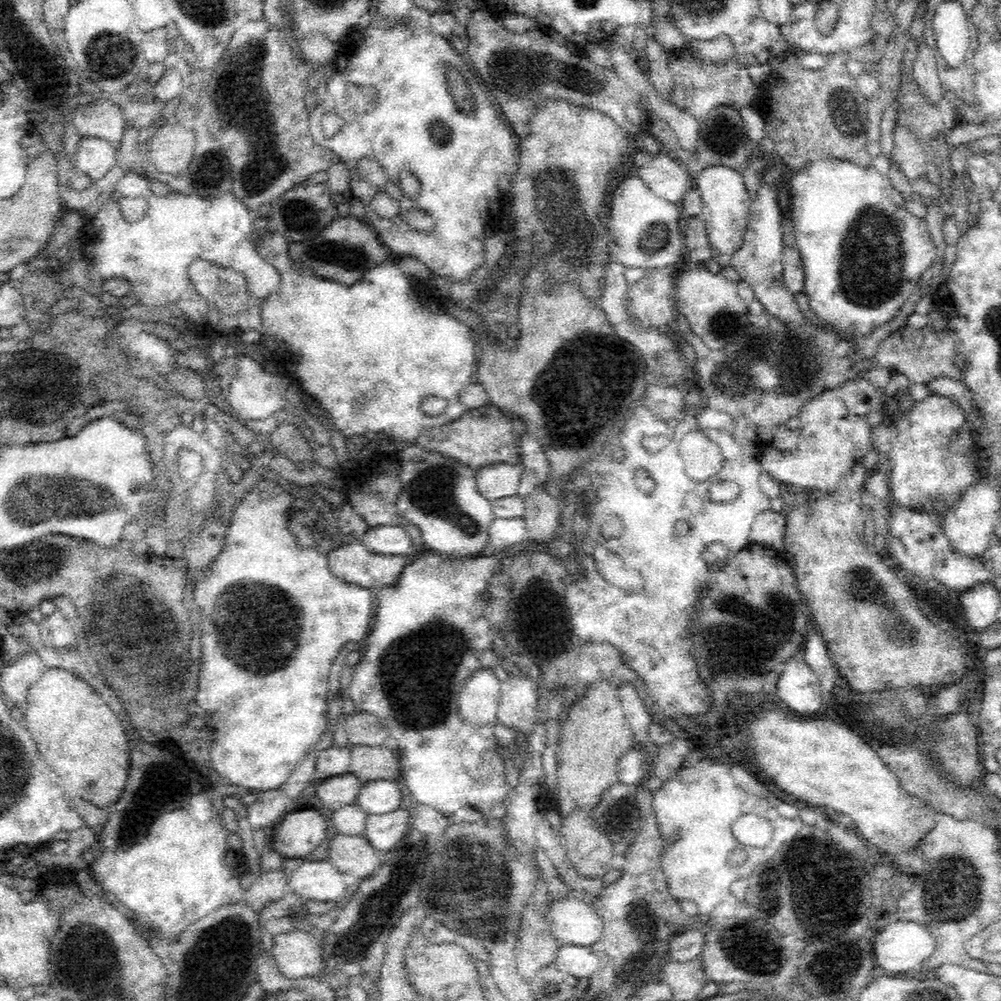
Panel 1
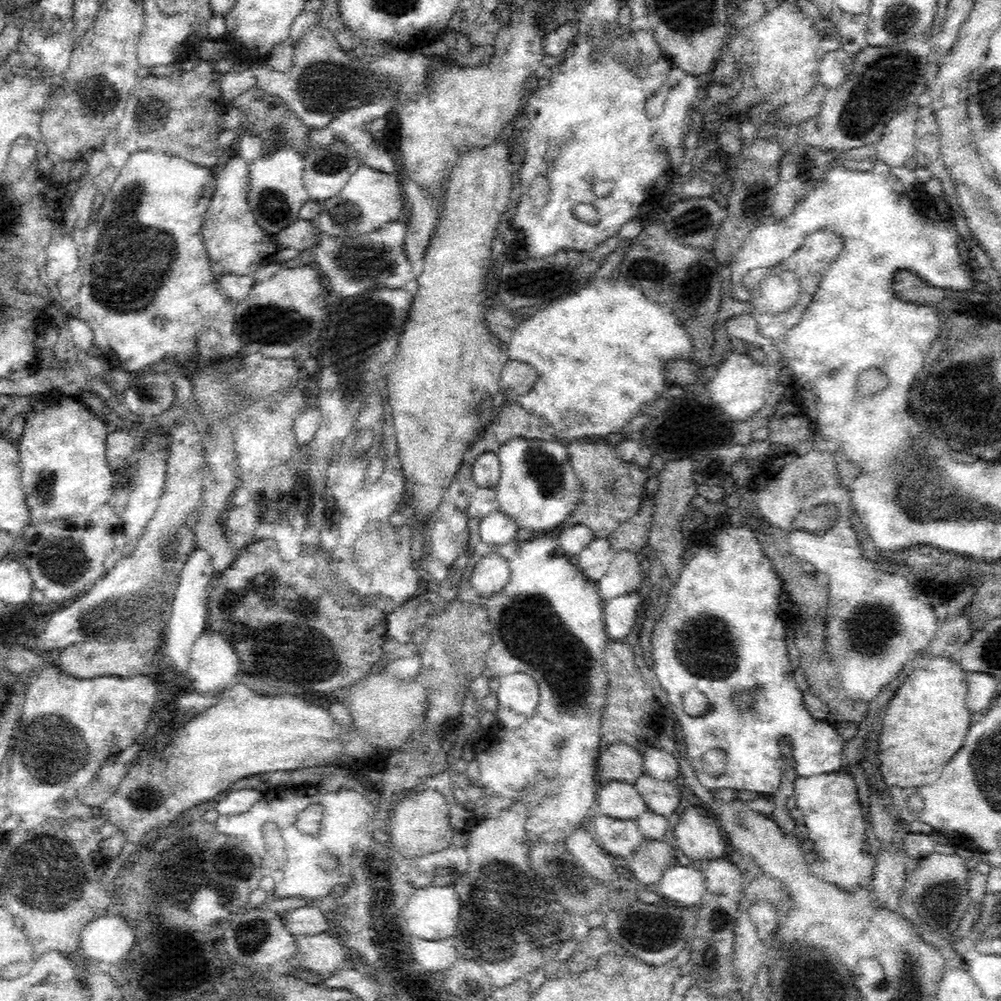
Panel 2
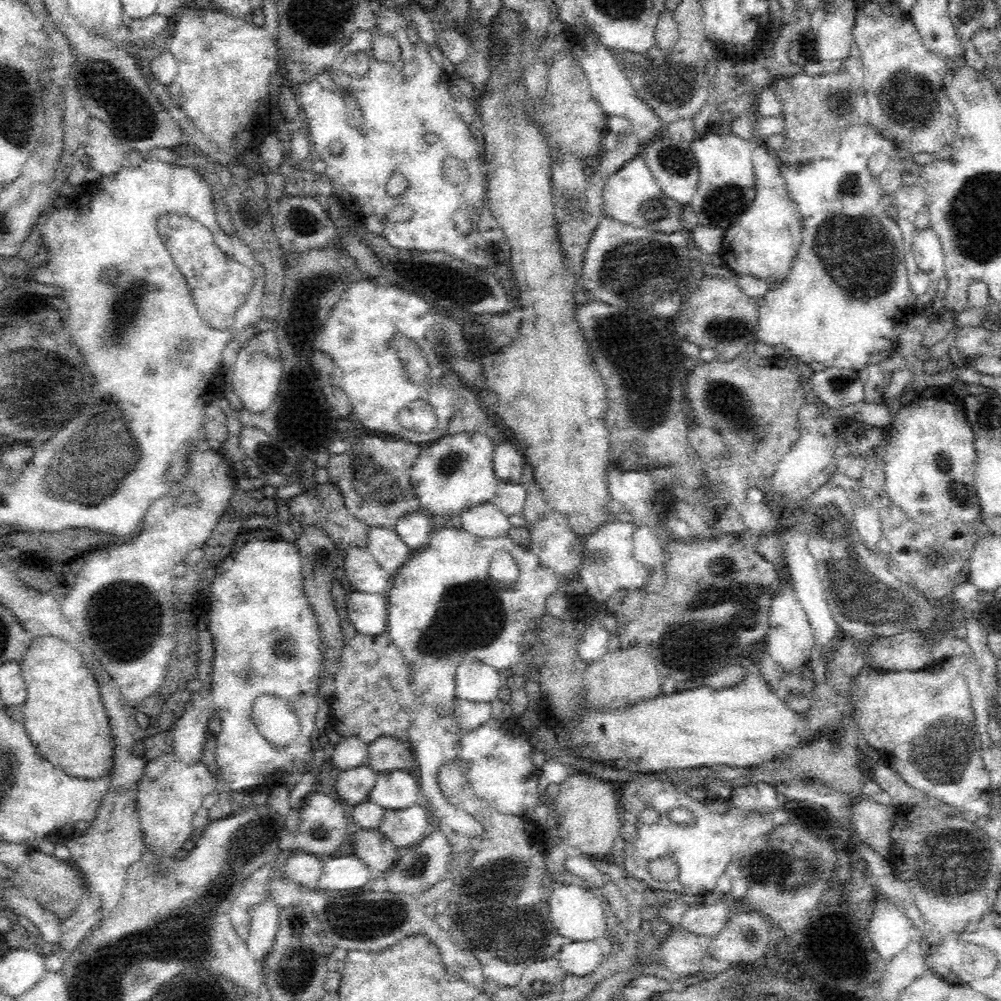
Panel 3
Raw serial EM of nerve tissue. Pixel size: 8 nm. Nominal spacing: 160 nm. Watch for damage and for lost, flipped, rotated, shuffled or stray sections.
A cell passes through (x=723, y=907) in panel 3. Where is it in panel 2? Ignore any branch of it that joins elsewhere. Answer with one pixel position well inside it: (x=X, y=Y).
(x=308, y=921)

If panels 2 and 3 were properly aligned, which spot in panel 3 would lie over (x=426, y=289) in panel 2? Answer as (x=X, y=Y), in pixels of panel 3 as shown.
(x=573, y=298)

